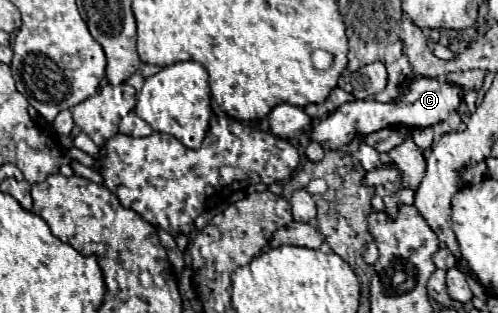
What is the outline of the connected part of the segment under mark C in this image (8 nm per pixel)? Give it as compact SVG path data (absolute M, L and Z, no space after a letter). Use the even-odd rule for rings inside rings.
M416 78L410 82L408 86L408 94L402 92L398 98L394 98L392 102L376 102L372 98L366 100L352 100L346 102L344 106L340 106L338 110L334 110L332 114L328 114L328 118L320 120L318 124L314 124L312 130L312 140L320 142L324 148L338 148L344 144L350 144L350 140L354 136L360 134L372 134L378 132L386 126L394 126L394 124L402 124L402 126L410 126L410 128L426 128L426 126L434 126L438 122L444 122L448 118L450 112L458 110L462 104L462 88L458 84L450 84L446 80L438 80L438 78Z

